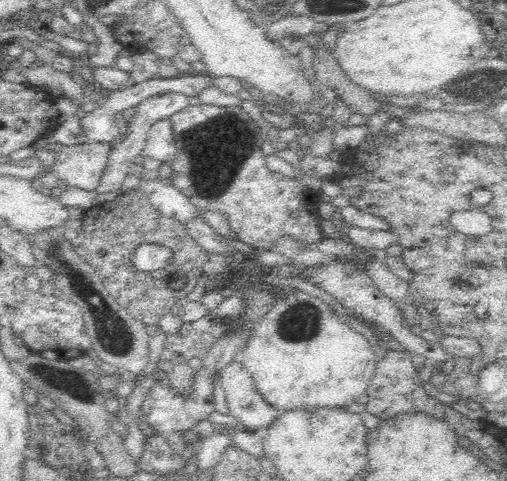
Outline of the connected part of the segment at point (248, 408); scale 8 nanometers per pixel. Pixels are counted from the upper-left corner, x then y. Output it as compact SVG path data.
M240 362L230 363L220 373L219 382L225 392L225 401L227 402L229 413L240 424L240 429L256 431L262 427L268 427L279 416L277 408L266 403L258 394L251 374Z

